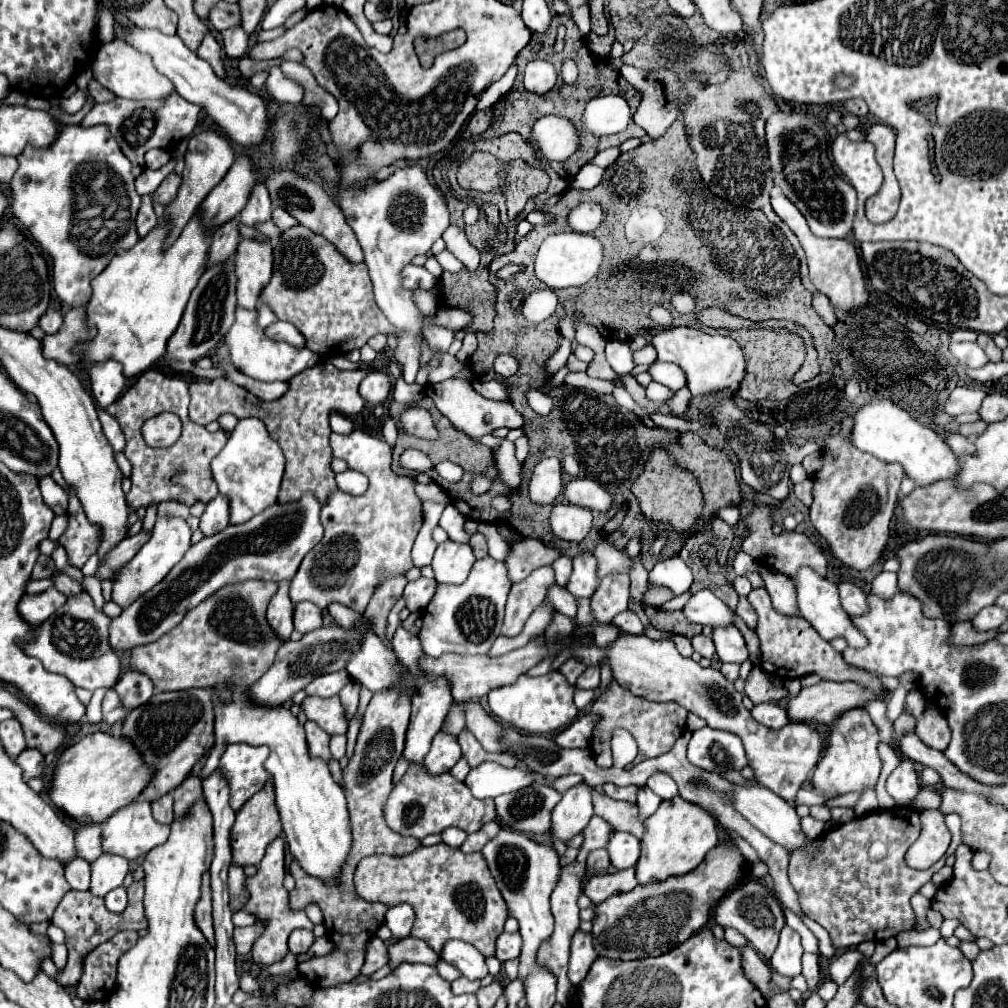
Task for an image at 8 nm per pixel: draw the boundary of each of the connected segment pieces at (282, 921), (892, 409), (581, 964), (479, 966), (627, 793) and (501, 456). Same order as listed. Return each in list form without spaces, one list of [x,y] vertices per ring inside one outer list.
[[[278,837],[274,839],[274,843],[270,843],[270,847],[266,849],[264,859],[258,863],[258,871],[252,877],[246,877],[246,891],[248,891],[248,901],[242,905],[242,911],[256,915],[256,921],[264,927],[264,931],[260,933],[260,937],[254,941],[252,945],[252,957],[258,963],[276,963],[280,959],[284,959],[284,955],[288,953],[288,945],[286,939],[288,935],[298,929],[298,927],[308,927],[312,929],[312,921],[306,917],[304,911],[294,911],[288,905],[288,891],[284,889],[282,881],[284,881],[284,839]]]
[[[878,399],[862,405],[854,413],[854,427],[850,429],[848,437],[854,447],[860,451],[872,453],[886,463],[900,463],[908,477],[912,477],[920,487],[930,485],[938,479],[950,479],[958,473],[958,461],[952,449],[946,445],[938,433],[920,421],[916,421],[910,413],[900,409],[890,399]]]
[[[576,931],[572,935],[572,945],[570,945],[570,971],[568,977],[572,981],[572,985],[578,987],[578,983],[586,977],[590,965],[596,959],[596,951],[592,947],[592,933],[584,933],[584,931]]]
[[[450,939],[448,943],[444,943],[440,951],[440,959],[460,969],[462,975],[468,979],[484,979],[488,975],[488,967],[484,963],[482,953],[470,943]]]
[[[604,783],[604,791],[606,795],[610,795],[612,799],[622,799],[622,801],[636,801],[636,787],[616,787],[612,783]]]
[[[506,439],[498,453],[496,453],[496,469],[498,469],[498,477],[500,481],[510,489],[510,491],[516,491],[520,487],[520,471],[522,471],[522,465],[516,461],[514,457],[514,445]]]

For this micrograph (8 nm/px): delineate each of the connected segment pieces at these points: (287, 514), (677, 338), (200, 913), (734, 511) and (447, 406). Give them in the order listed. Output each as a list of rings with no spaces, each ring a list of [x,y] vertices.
[[[304,493],[300,501],[274,503],[248,523],[228,525],[212,537],[204,537],[192,545],[182,561],[152,587],[142,599],[134,601],[120,617],[110,623],[110,647],[116,651],[128,651],[140,645],[148,645],[170,629],[174,629],[184,615],[198,603],[214,595],[224,585],[242,583],[248,579],[262,581],[290,581],[306,553],[322,539],[324,529],[320,523],[320,501],[314,493]]]
[[[668,327],[652,333],[652,345],[660,361],[676,363],[684,371],[692,395],[704,397],[726,387],[738,387],[744,377],[744,355],[730,337],[706,335],[694,327]]]
[[[210,873],[202,875],[202,895],[194,909],[196,927],[202,931],[206,941],[214,945],[214,929],[212,929],[212,899],[210,899]]]
[[[722,507],[716,513],[716,517],[722,519],[722,521],[726,521],[730,527],[734,527],[738,523],[738,519],[740,519],[740,509],[738,507]]]
[[[448,379],[442,383],[430,384],[425,388],[425,394],[436,403],[438,411],[450,419],[454,429],[462,431],[472,439],[490,435],[494,429],[506,427],[506,423],[511,423],[511,429],[524,427],[524,417],[512,407],[512,403],[498,403],[484,399],[472,389],[472,385],[466,379]]]

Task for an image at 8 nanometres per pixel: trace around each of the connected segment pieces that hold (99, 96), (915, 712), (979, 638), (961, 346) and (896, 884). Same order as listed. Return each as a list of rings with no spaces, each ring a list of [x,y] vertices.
[[[90,81],[88,83],[88,95],[96,101],[96,103],[100,103],[100,101],[110,101],[110,99],[114,99],[114,95],[110,93],[110,91],[106,91],[98,81]]]
[[[912,689],[908,691],[906,695],[906,703],[904,703],[904,711],[908,711],[912,717],[920,717],[922,711],[926,707],[926,699],[924,695],[918,691],[918,689]]]
[[[962,621],[962,623],[954,623],[952,627],[952,643],[966,643],[966,645],[974,645],[974,643],[984,643],[990,641],[992,637],[996,637],[1000,631],[974,631],[972,621]]]
[[[950,343],[950,353],[968,367],[982,367],[988,363],[988,357],[978,343]]]
[[[896,807],[894,811],[874,811],[832,827],[812,843],[816,849],[802,849],[790,855],[788,877],[798,893],[802,911],[828,931],[832,947],[884,941],[900,931],[912,929],[914,913],[910,897],[930,881],[932,873],[945,866],[946,857],[953,855],[962,843],[961,818],[956,813],[946,815],[946,827],[952,833],[950,849],[926,871],[910,869],[904,863],[904,853],[920,835],[920,815],[914,809]]]

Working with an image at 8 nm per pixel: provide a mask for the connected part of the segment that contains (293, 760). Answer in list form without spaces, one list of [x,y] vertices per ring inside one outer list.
[[[244,687],[230,689],[230,703],[220,703],[218,697],[214,699],[216,743],[204,761],[200,779],[210,777],[218,769],[218,761],[226,749],[226,743],[268,745],[270,757],[266,759],[266,769],[274,777],[276,805],[280,811],[288,849],[308,875],[324,881],[324,885],[328,887],[334,887],[340,879],[342,863],[346,863],[346,857],[352,849],[352,827],[342,787],[334,783],[328,765],[322,759],[314,759],[308,755],[304,727],[298,725],[298,719],[288,709],[256,707],[248,699]]]

